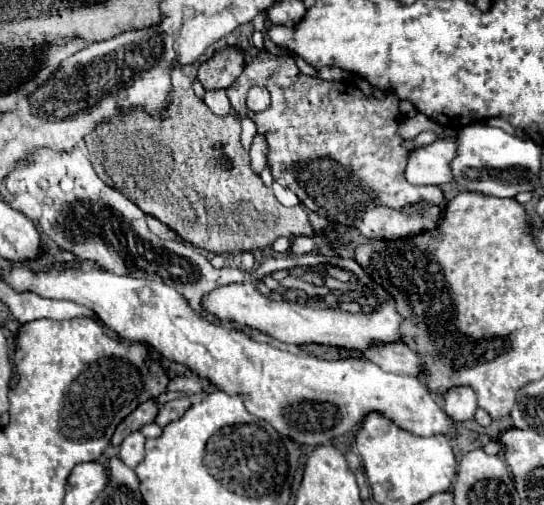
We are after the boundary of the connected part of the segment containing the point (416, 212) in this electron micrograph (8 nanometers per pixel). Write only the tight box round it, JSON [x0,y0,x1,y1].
[225,51,445,239]

